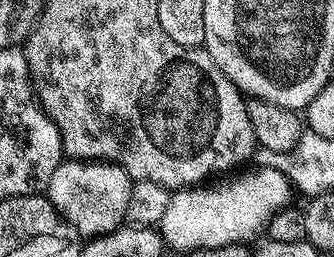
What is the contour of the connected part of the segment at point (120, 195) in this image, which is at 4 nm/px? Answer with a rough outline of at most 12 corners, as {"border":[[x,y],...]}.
{"border":[[64,160],[45,196],[79,234],[127,222],[132,178],[113,162]]}

